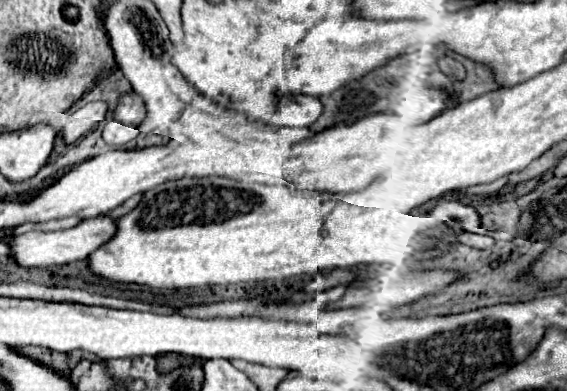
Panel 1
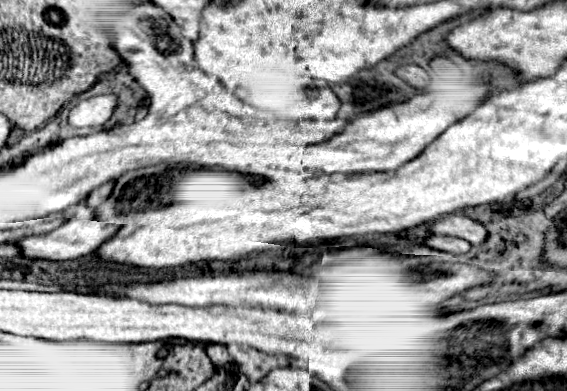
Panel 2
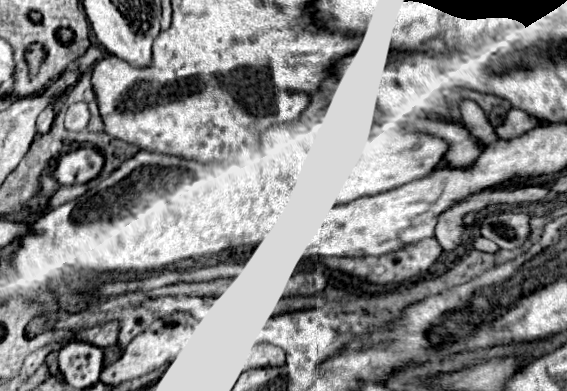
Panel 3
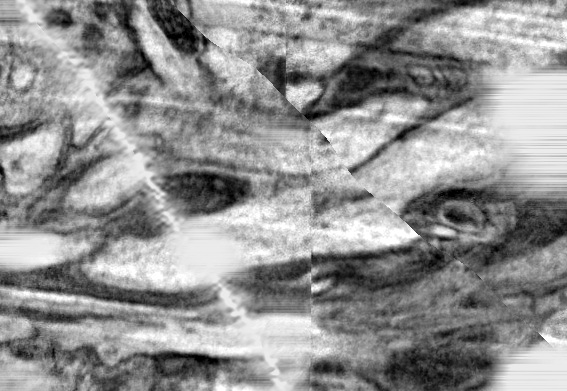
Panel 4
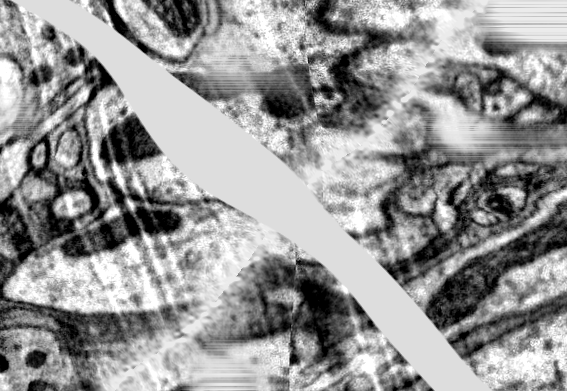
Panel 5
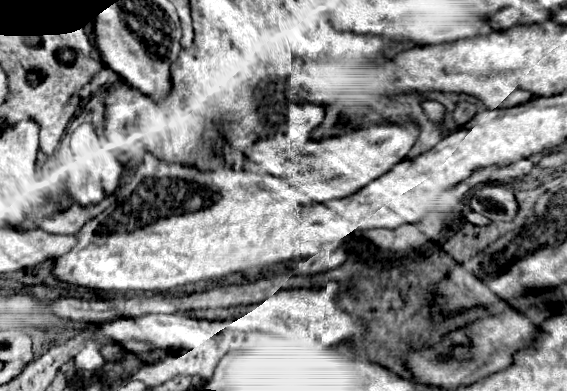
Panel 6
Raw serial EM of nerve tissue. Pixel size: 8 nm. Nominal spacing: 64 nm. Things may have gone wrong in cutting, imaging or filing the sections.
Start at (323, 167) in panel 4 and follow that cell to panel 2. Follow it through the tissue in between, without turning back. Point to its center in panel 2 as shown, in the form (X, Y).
(378, 144)

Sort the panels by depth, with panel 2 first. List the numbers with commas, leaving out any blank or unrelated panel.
2, 1, 4, 6, 3, 5

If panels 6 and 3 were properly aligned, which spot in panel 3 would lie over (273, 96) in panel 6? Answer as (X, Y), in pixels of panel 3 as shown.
(257, 84)

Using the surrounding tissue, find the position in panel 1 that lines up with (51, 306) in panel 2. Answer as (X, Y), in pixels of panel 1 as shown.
(50, 311)

